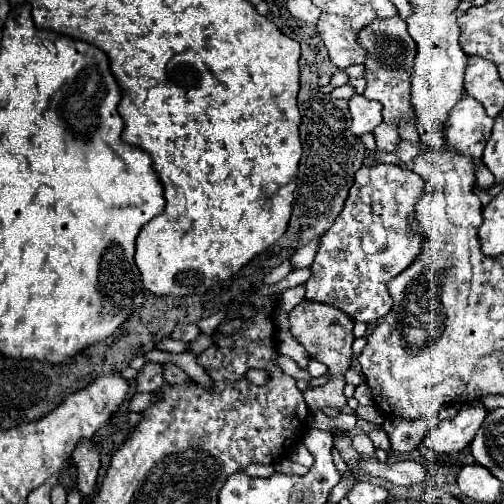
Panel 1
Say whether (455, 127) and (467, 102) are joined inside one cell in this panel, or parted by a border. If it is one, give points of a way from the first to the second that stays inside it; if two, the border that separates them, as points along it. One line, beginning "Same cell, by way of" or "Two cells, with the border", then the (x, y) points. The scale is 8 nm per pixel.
Same cell, by way of (462, 120)

